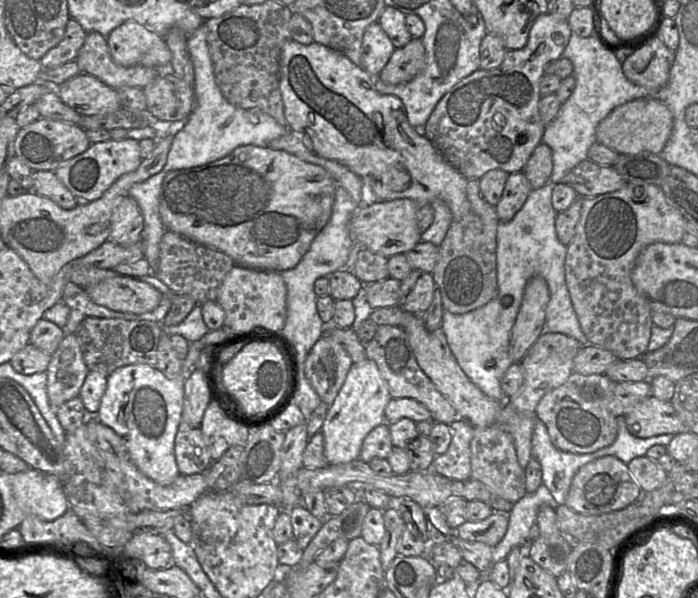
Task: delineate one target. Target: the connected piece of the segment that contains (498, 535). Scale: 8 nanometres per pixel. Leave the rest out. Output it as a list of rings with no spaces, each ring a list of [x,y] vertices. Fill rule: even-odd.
[[[493,512],[482,521],[467,521],[455,531],[461,539],[495,547],[504,538],[509,525],[507,514]]]

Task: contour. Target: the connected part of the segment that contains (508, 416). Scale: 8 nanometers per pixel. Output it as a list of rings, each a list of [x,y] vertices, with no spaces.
[[[414,315],[403,329],[407,333],[420,368],[456,409],[459,418],[468,421],[474,427],[498,425],[508,432],[514,439],[519,465],[525,469],[532,457],[532,435],[537,421],[535,415],[521,413],[507,400],[497,401],[485,395],[459,366],[441,328],[429,331],[422,317]]]

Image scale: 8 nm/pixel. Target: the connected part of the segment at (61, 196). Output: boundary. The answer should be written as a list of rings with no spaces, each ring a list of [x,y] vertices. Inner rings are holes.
[[[34,171],[33,192],[49,198],[65,210],[74,209],[80,203],[54,171]]]

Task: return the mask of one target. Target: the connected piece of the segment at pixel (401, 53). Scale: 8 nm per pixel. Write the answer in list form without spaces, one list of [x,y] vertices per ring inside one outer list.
[[[413,37],[405,46],[394,50],[379,77],[386,84],[405,83],[421,73],[425,65],[425,47],[421,39]]]

